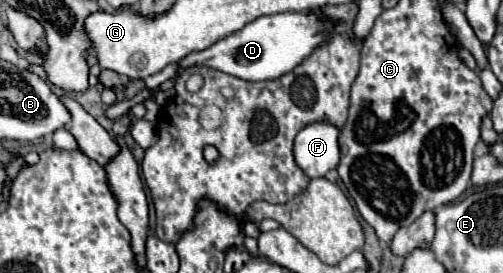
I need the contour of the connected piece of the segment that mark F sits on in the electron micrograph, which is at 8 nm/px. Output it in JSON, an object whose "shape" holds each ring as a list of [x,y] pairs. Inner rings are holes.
{"shape":[[[316,121],[298,131],[294,139],[296,165],[310,177],[324,177],[330,169],[336,169],[340,161],[338,127],[326,121]]]}

